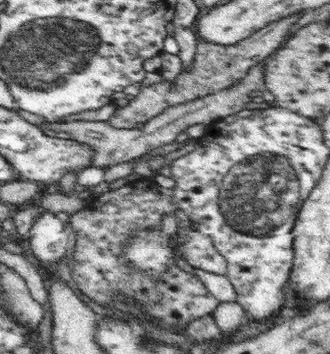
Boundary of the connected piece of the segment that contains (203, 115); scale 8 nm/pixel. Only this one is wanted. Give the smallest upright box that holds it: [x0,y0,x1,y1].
[37,62,274,169]

